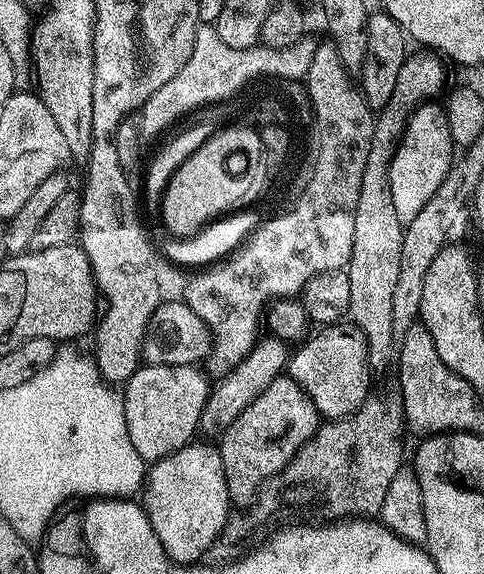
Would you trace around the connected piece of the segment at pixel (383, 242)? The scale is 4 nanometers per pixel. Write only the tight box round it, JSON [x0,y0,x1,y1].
[347,52,446,370]

